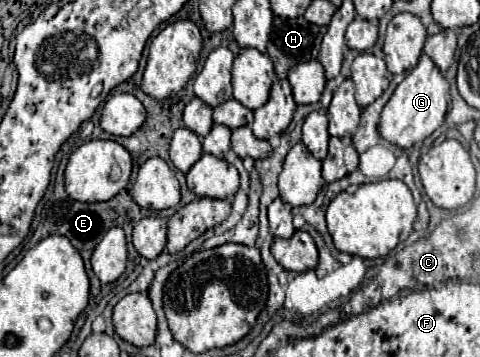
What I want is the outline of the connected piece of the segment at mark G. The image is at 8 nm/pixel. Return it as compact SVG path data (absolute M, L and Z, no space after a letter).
M423 53L419 57L419 63L397 85L389 103L381 111L381 137L385 137L385 141L401 149L407 149L415 143L423 143L425 137L429 137L437 127L443 125L449 103L451 103L449 81L439 71L439 67L431 61L431 57Z

